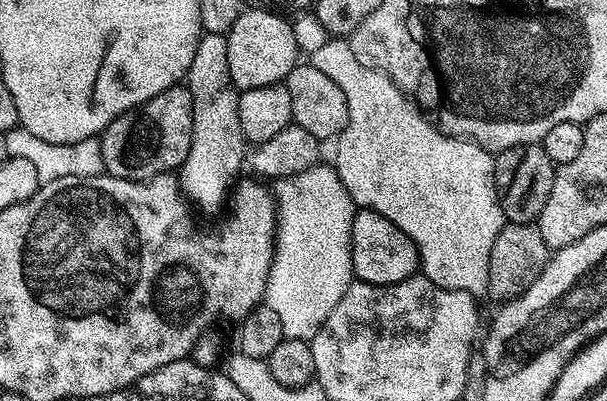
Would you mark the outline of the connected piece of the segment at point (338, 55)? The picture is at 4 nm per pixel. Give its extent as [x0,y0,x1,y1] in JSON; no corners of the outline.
[308,36,507,296]

